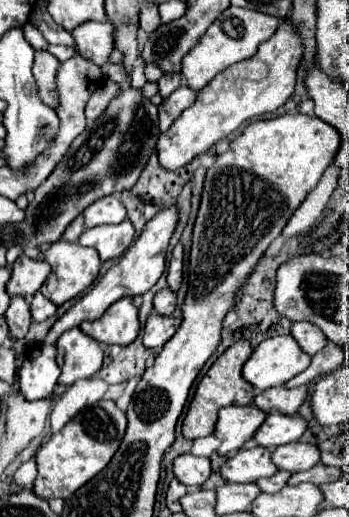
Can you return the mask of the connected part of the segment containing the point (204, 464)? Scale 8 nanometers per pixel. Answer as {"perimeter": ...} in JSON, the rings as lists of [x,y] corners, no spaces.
{"perimeter":[[[182,454],[174,460],[174,474],[176,478],[188,486],[188,488],[198,488],[210,478],[210,460],[208,458],[198,458],[194,454]]]}

